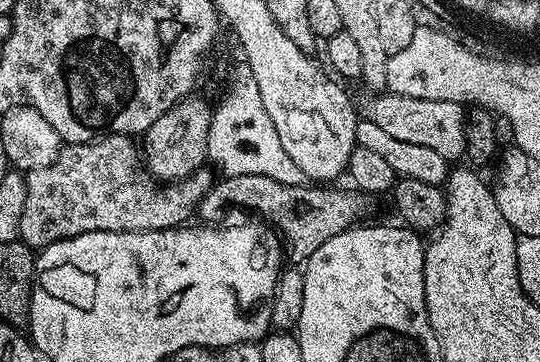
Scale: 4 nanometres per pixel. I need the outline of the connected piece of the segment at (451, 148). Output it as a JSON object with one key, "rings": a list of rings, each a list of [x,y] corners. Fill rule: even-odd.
{"rings":[[[368,92],[365,98],[358,102],[358,114],[363,121],[382,128],[394,140],[402,140],[406,144],[418,144],[422,148],[431,148],[438,156],[448,163],[455,163],[455,158],[464,158],[468,145],[466,144],[466,110],[461,103],[450,100],[418,100],[418,96],[398,96],[391,92]]]}

